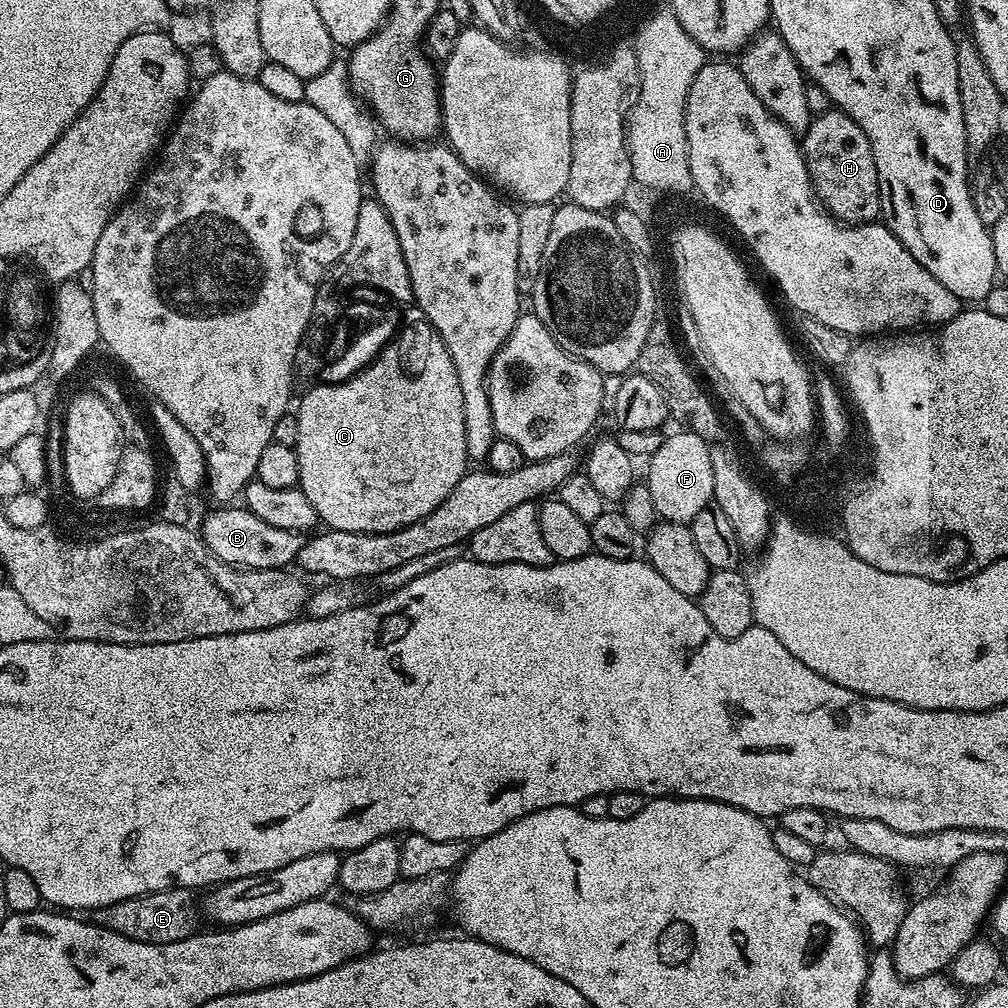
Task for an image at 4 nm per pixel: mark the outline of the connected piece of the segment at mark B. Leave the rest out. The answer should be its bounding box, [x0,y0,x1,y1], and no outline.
[202,506,305,570]

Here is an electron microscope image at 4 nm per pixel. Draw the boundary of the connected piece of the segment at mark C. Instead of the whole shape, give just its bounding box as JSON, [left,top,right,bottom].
[294,318,470,532]

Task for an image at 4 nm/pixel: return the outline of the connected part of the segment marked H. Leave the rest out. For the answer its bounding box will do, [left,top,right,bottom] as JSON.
[802,110,881,224]

